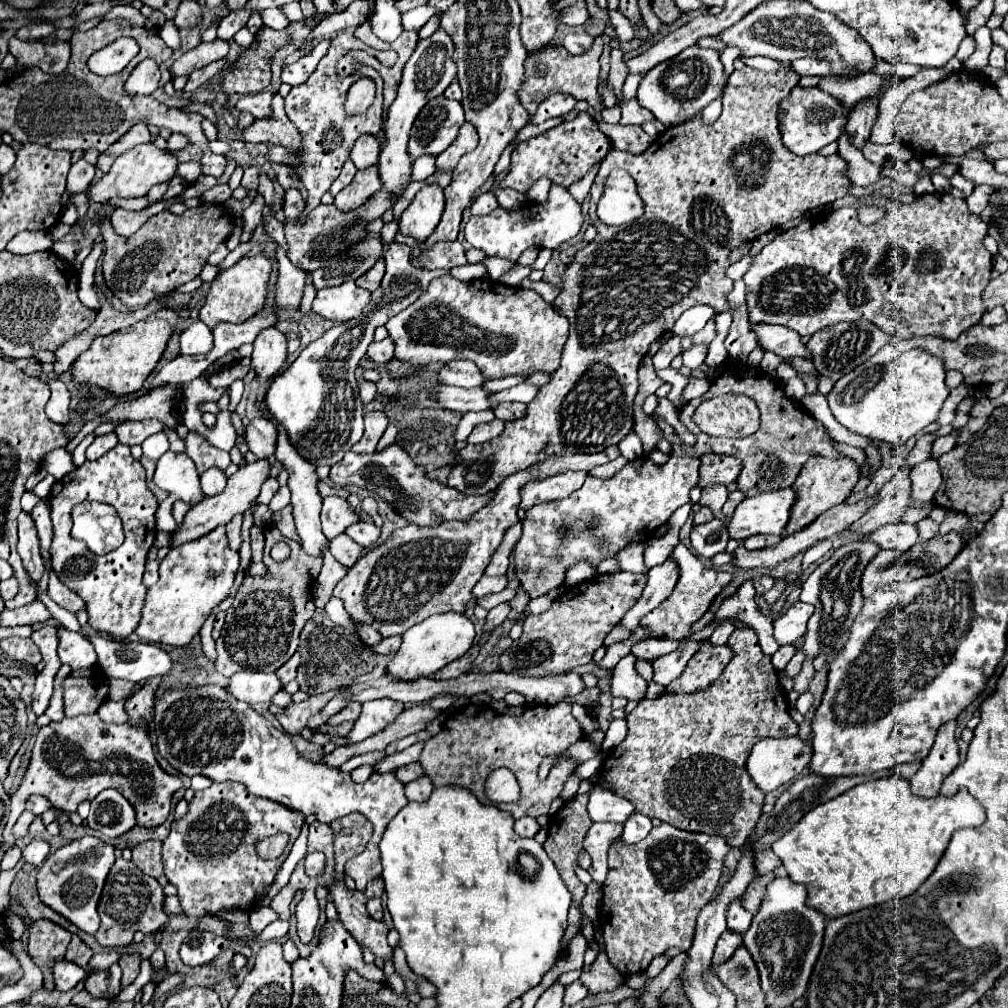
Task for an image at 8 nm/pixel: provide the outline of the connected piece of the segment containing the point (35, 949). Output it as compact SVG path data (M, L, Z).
M10 897L8 909L24 921L24 925L28 929L28 955L42 969L46 991L52 991L54 981L52 981L52 975L50 975L50 965L56 959L64 959L64 953L66 953L66 947L72 939L72 933L68 929L48 921L48 919L40 919L36 923L30 921L26 917L24 907L14 897Z

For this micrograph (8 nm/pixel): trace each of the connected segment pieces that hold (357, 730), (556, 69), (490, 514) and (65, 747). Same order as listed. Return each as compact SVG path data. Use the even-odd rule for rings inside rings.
M388 697L362 703L362 713L360 713L354 729L346 735L348 741L350 743L362 741L364 737L370 737L370 735L382 731L390 721L394 721L400 715L402 709L404 709L402 703L392 701Z
M596 37L592 49L584 55L570 55L566 53L564 47L554 47L548 45L546 49L532 53L526 59L526 73L524 73L524 83L518 89L518 97L520 103L524 105L524 109L528 109L528 113L536 113L536 107L540 105L540 101L544 101L544 97L550 97L552 93L570 93L576 99L586 99L592 107L599 107L602 120L609 124L618 123L620 119L620 107L612 107L612 109L604 109L600 95L596 93L598 87L598 75L600 75L600 53L602 53L602 39Z
M572 453L568 457L552 455L546 457L542 465L532 465L524 471L508 475L498 485L494 499L476 511L468 523L444 521L440 527L420 529L416 525L408 525L404 529L396 529L382 545L370 549L354 563L354 567L348 569L348 573L334 587L334 595L344 601L344 607L354 621L372 625L382 637L402 635L416 623L422 623L426 617L436 613L464 613L474 585L484 575L490 557L504 539L504 529L520 521L516 511L520 505L522 487L528 481L552 477L570 469L582 469L588 473L602 463L608 463L604 453Z
M96 713L78 715L78 717L64 717L58 723L52 721L52 723L38 729L36 743L34 743L34 749L30 755L30 763L22 775L18 789L12 793L12 817L8 821L8 827L12 825L14 819L20 817L20 813L24 811L24 801L32 793L44 795L54 807L58 807L66 813L74 813L76 807L84 799L90 801L92 793L100 793L100 775L108 775L110 779L114 777L114 781L118 779L118 783L114 787L132 803L132 807L136 809L136 823L146 829L154 829L168 819L172 795L182 787L182 781L178 775L170 775L158 765L156 755L154 755L154 745L148 735L146 721L142 721L138 725L132 725L130 721L126 721L122 725L108 725Z

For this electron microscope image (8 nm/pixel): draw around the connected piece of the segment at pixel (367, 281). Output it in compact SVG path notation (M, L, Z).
M380 259L368 273L364 273L360 279L356 279L356 285L358 287L364 287L364 289L368 289L370 293L372 291L376 291L378 287L380 287L380 281L382 281L382 277L384 277L384 261Z

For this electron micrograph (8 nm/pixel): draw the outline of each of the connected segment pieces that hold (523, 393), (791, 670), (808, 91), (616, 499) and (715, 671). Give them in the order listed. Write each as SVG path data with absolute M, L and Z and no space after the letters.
M520 383L512 389L506 389L506 391L500 391L500 393L494 393L490 395L490 403L492 407L504 403L504 401L522 401L522 403L530 403L534 397L536 397L536 391L538 387L534 385L526 385L526 383Z
M798 639L796 643L794 643L794 647L796 647L796 655L790 659L790 663L786 665L786 673L790 675L790 677L796 677L800 671L802 671L802 661L804 661L804 655L802 655L802 651L800 651L800 645L802 645L802 639Z
M794 87L792 93L780 103L780 131L784 145L794 151L796 155L808 155L816 153L828 143L836 141L846 125L846 119L842 117L840 103L830 97L828 93L820 91L818 87Z
M642 457L642 459L630 461L622 471L618 471L610 479L596 479L596 477L588 475L584 485L562 501L558 499L558 501L548 501L548 503L540 503L540 505L530 507L522 519L522 537L516 545L516 571L518 571L522 587L528 591L528 595L532 599L536 599L536 597L544 595L548 589L562 585L564 571L574 561L588 559L590 563L596 565L602 557L606 557L606 553L596 551L596 545L594 545L596 535L606 535L606 539L610 541L610 553L614 553L616 549L620 549L632 541L646 543L648 537L662 523L662 521L658 521L658 517L666 517L664 521L668 521L670 515L678 507L682 507L690 501L690 491L692 491L692 487L698 485L699 468L700 459L670 457L668 463L656 465L648 457Z
M710 639L700 643L700 649L688 661L688 667L680 675L680 679L672 681L666 691L668 693L698 693L714 683L724 667L734 657L734 651L728 645L712 645Z

